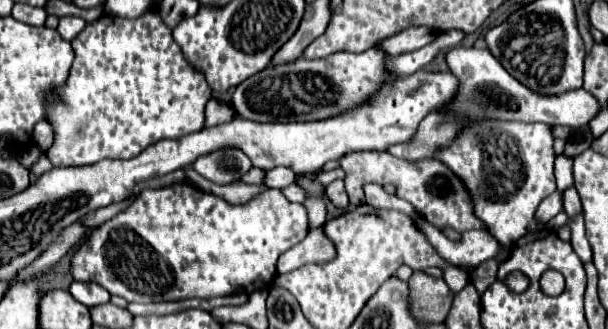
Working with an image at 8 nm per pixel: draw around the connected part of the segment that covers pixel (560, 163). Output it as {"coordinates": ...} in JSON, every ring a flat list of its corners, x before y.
{"coordinates":[[567,156,555,158,555,178,557,178,559,192,573,186,573,160,571,158,567,158]]}

